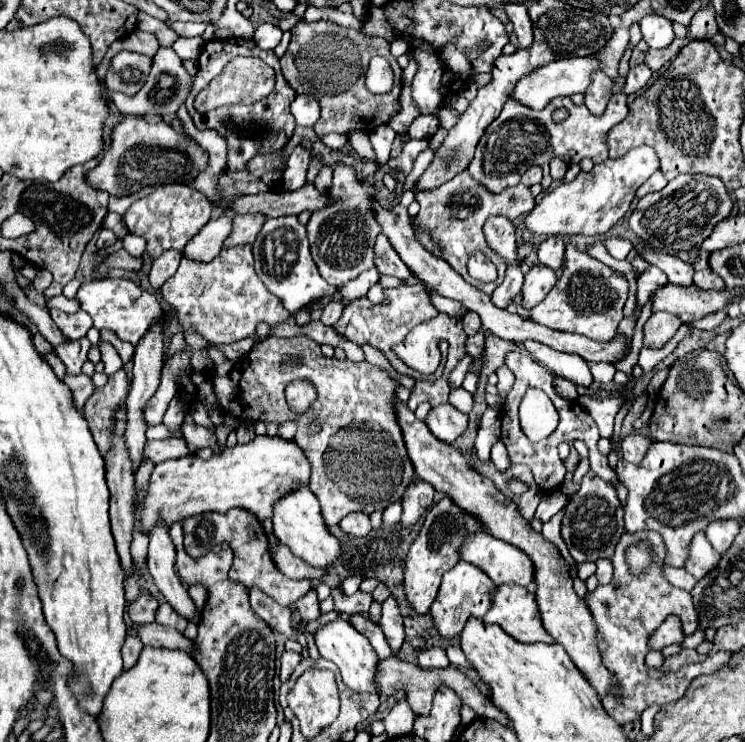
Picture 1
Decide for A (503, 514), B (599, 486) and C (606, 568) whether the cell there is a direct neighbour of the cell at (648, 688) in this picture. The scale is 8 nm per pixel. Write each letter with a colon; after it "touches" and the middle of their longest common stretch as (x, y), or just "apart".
A: touches (598, 642)
B: touches (616, 544)
C: touches (611, 576)

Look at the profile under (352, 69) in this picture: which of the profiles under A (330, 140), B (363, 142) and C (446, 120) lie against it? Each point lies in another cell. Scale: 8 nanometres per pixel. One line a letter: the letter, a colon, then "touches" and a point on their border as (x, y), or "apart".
A: touches (335, 133)
B: touches (359, 132)
C: apart

